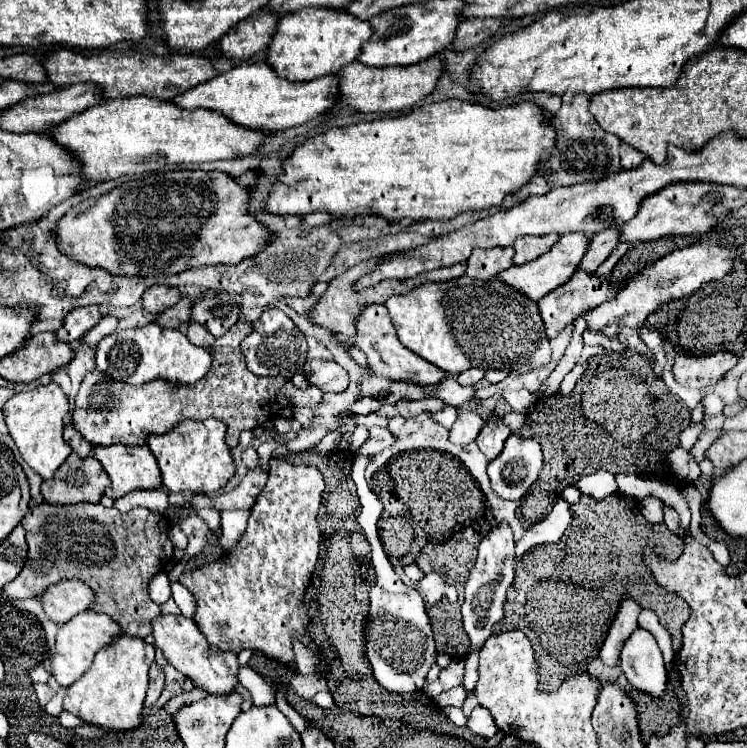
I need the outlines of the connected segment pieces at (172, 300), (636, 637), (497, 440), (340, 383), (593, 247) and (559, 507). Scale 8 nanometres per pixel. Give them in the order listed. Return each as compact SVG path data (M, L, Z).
M153 285L153 287L145 289L141 299L143 299L143 309L147 313L161 313L161 311L169 309L171 305L175 305L181 299L181 293L175 287Z
M637 627L621 651L621 669L627 681L653 697L661 697L667 683L667 671L663 665L661 649L655 637Z
M495 423L495 425L485 425L483 427L483 431L479 433L479 437L477 437L477 445L479 445L479 449L483 451L483 455L489 459L489 461L493 461L495 457L499 457L499 453L503 451L503 445L505 445L505 441L507 441L507 437L509 437L509 429L505 427L505 425L499 425L499 423Z
M321 359L307 361L303 373L311 385L317 385L323 391L343 393L349 385L349 373L335 361L321 361Z
M605 229L605 231L599 231L599 233L591 235L587 251L585 251L585 255L579 263L579 269L583 269L585 273L595 271L609 257L609 253L613 251L613 247L617 243L619 243L617 229Z
M557 497L555 505L551 507L549 515L531 525L525 535L521 537L521 541L517 541L515 545L515 555L521 557L525 551L529 551L535 545L543 545L543 543L557 543L563 537L563 531L571 525L573 521L573 509L571 503L567 503L563 497Z

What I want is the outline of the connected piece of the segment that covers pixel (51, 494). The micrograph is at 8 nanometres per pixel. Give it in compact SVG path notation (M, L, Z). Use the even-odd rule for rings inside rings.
M71 453L57 469L55 477L41 483L41 495L49 505L65 505L79 501L99 503L107 483L107 473L93 457L83 461L75 457L75 453Z

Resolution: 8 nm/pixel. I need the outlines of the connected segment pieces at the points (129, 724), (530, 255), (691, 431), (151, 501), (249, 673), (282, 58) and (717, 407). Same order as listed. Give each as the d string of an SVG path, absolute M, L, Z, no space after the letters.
M121 633L97 653L91 669L67 689L63 709L87 723L101 725L109 731L125 731L137 727L141 723L139 717L149 685L149 665L153 659L155 647L149 647L143 639Z
M541 235L541 237L519 237L515 241L515 265L523 265L531 259L537 259L557 243L559 235Z
M695 423L695 425L691 425L691 427L687 427L687 429L683 429L681 431L681 435L679 435L679 447L681 449L691 449L693 447L693 443L697 441L697 437L699 437L699 433L701 433L701 429L703 429L703 425L701 423Z
M135 489L119 499L115 499L115 509L119 509L121 513L131 511L133 507L147 507L153 513L165 513L169 507L167 501L169 493L165 489Z
M247 665L239 667L239 683L251 693L253 705L267 705L275 701L275 691Z
M307 7L281 17L273 41L269 45L267 63L289 81L313 81L317 77L335 75L345 65L357 61L359 49L369 41L373 29L369 21L359 21L343 9Z
M705 395L703 397L703 413L707 417L715 417L723 411L723 401L717 395Z

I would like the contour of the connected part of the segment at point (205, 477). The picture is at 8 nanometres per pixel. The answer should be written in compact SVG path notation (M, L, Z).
M219 419L205 421L181 421L165 435L149 435L147 445L157 455L161 469L161 483L169 493L191 491L191 493L217 493L229 477L235 473L235 465L225 443L225 425Z

